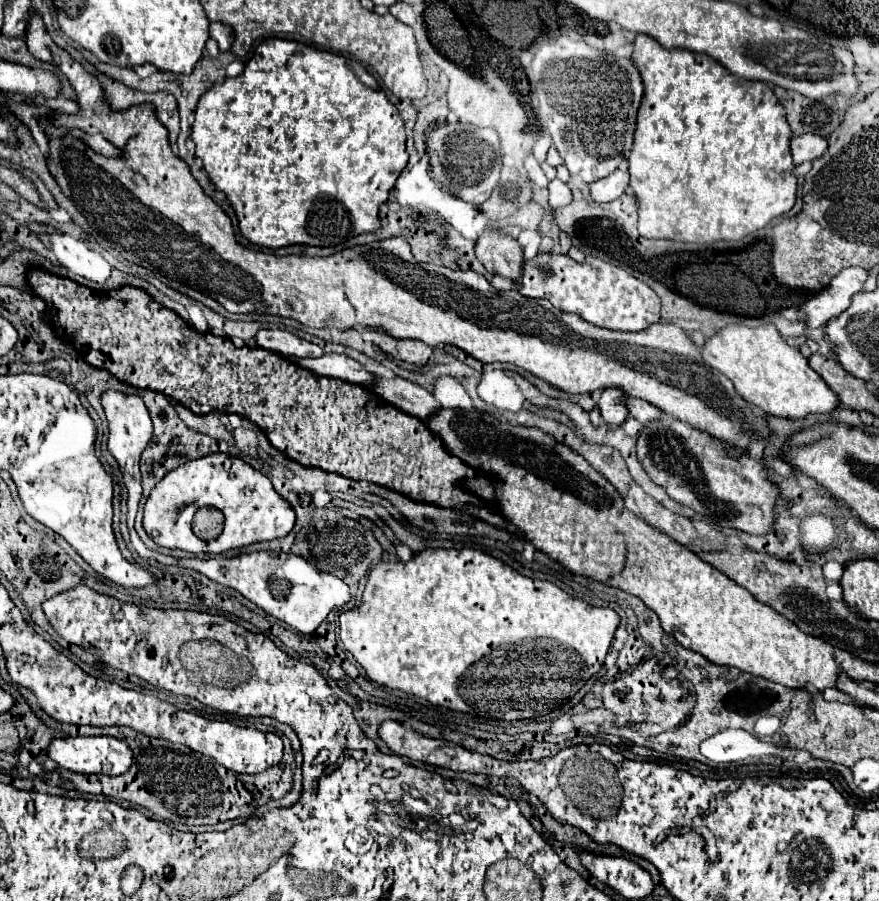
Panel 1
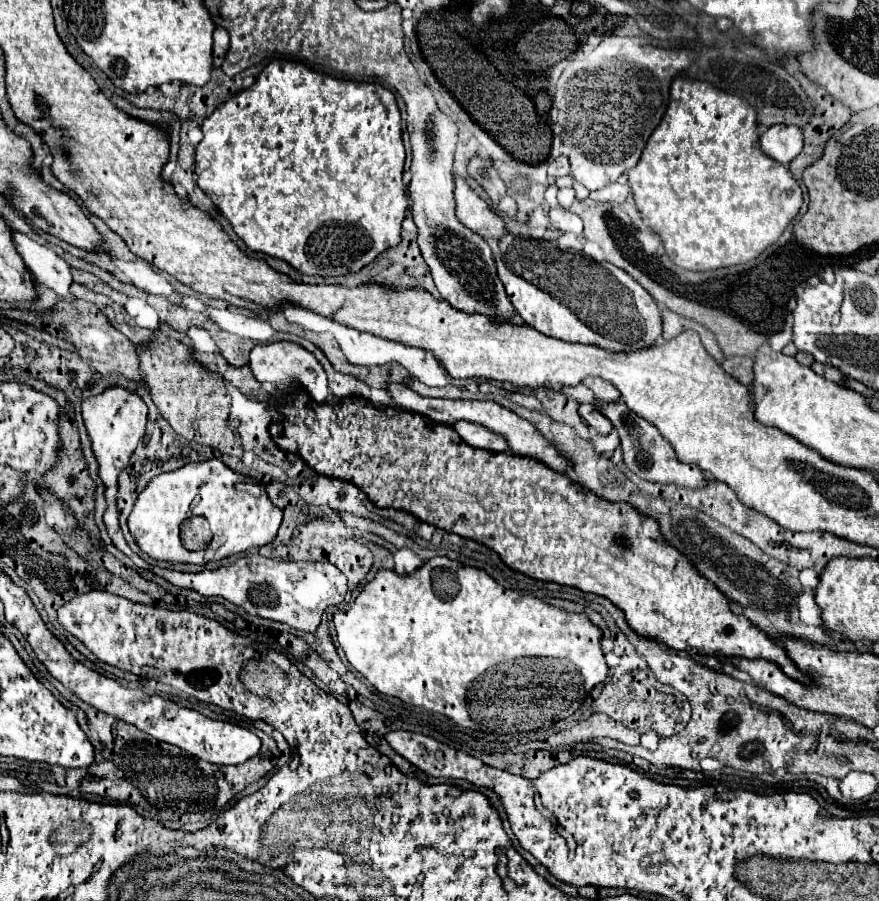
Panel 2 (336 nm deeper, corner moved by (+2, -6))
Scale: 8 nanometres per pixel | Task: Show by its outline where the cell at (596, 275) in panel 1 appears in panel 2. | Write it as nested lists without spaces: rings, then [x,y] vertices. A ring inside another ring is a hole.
[[[506,234],[498,246],[502,252],[494,258],[498,278],[514,310],[538,332],[566,342],[596,344],[610,352],[640,350],[660,338],[662,320],[656,300],[624,270],[608,262],[602,266],[590,256],[576,250],[560,250],[548,242],[528,240],[522,244],[512,234]],[[538,260],[540,266],[562,266],[568,272],[538,272]],[[578,266],[596,266],[596,272],[572,272]]]

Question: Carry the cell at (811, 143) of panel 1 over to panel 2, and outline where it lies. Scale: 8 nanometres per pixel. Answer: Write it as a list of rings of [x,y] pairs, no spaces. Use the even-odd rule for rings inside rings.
[[[772,126],[760,138],[760,148],[770,158],[788,166],[804,148],[804,134],[796,126]]]

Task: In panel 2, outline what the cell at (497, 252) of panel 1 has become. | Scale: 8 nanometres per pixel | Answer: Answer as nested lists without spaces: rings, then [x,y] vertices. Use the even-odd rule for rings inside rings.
[[[456,178],[454,198],[456,198],[456,216],[466,228],[480,234],[484,240],[500,242],[500,238],[506,234],[504,220],[498,214],[494,214],[488,208],[488,204],[468,188],[468,184],[462,178]]]

